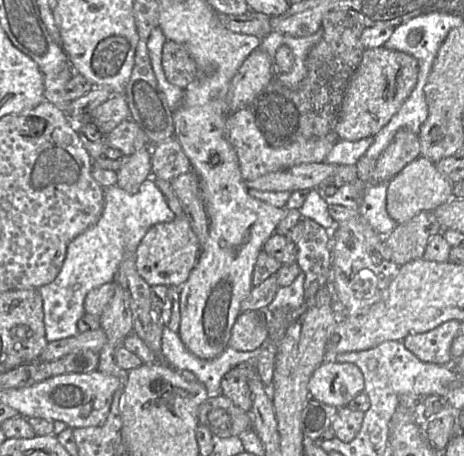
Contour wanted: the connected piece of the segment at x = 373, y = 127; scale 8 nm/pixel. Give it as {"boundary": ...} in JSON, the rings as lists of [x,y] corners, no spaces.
{"boundary":[[[383,46],[365,49],[343,96],[335,126],[338,139],[353,142],[374,137],[400,109],[415,88],[417,79],[418,62],[411,55]]]}

